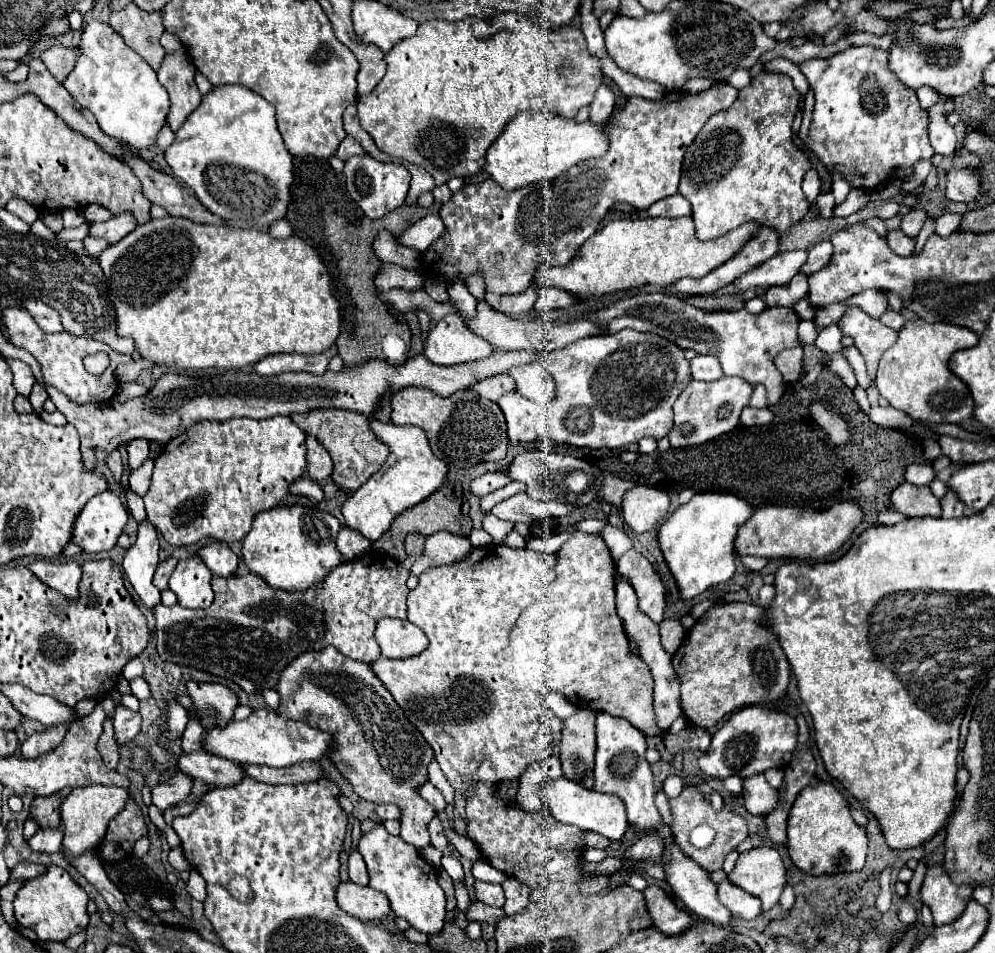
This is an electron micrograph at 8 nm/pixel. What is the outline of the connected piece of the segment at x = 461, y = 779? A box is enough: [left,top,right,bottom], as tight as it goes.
[372,544,556,798]

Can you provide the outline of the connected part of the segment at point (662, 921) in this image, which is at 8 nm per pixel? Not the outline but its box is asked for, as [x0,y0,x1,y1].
[644,886,690,934]

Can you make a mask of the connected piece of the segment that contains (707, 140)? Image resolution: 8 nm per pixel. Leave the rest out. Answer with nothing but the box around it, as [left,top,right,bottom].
[680,72,812,240]

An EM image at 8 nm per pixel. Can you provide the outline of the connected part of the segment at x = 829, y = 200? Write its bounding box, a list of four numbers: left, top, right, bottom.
[816,192,834,218]

